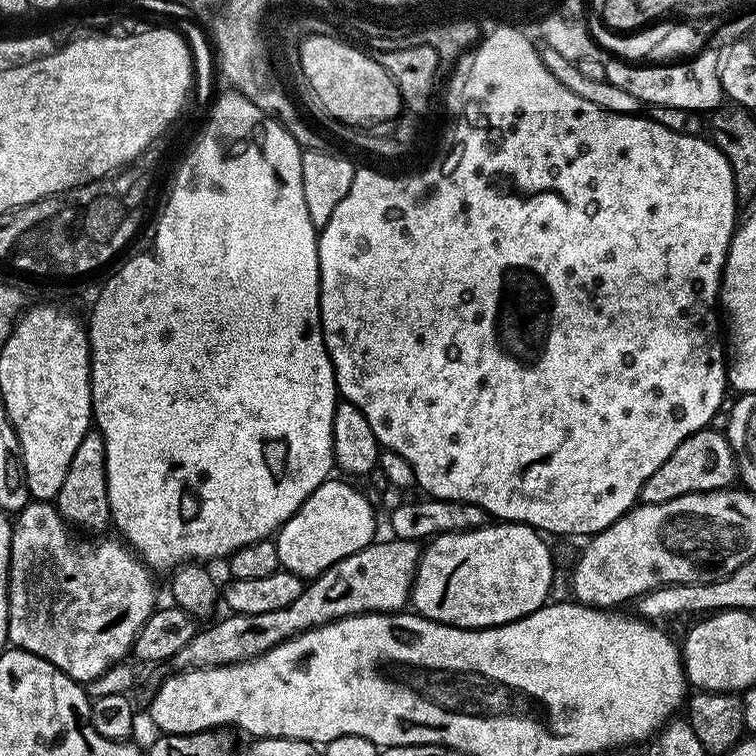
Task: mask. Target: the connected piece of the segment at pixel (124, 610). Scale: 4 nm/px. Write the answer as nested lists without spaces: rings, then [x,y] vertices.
[[[32,500],[26,507],[15,513],[12,526],[12,545],[10,546],[10,562],[8,563],[8,643],[11,647],[21,648],[27,652],[46,658],[58,670],[62,670],[72,680],[89,682],[106,674],[111,667],[121,663],[131,653],[136,642],[138,630],[152,617],[158,607],[156,601],[156,584],[152,581],[153,569],[149,568],[137,553],[128,547],[127,543],[100,538],[97,544],[87,544],[79,535],[72,536],[73,529],[67,520],[60,515],[55,503],[47,500]]]

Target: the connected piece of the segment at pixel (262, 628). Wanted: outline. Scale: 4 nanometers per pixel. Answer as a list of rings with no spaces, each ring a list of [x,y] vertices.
[[[389,539],[370,543],[358,550],[358,554],[350,554],[340,564],[330,566],[320,576],[305,583],[302,594],[298,594],[290,606],[282,606],[282,610],[270,610],[266,614],[233,612],[225,615],[225,620],[210,625],[205,632],[204,629],[197,630],[194,638],[172,656],[171,667],[187,670],[241,664],[266,654],[266,650],[298,634],[335,620],[365,616],[367,612],[399,613],[403,609],[400,607],[407,605],[412,595],[412,579],[416,576],[422,548],[415,540]]]

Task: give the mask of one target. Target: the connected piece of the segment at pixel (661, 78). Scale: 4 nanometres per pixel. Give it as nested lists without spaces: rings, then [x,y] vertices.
[[[700,50],[687,62],[625,62],[620,58],[604,60],[606,80],[629,94],[634,94],[641,105],[678,106],[682,110],[711,113],[721,107],[725,99],[724,87],[720,85],[720,69],[715,51]]]

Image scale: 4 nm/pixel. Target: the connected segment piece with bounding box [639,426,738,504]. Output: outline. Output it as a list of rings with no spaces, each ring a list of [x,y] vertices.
[[[712,426],[703,428],[682,441],[674,454],[670,454],[670,458],[666,458],[666,462],[662,462],[662,466],[658,466],[650,478],[646,478],[640,491],[639,503],[670,502],[670,498],[682,498],[682,494],[733,487],[738,480],[736,459],[727,435],[723,431],[715,432],[714,429]]]

